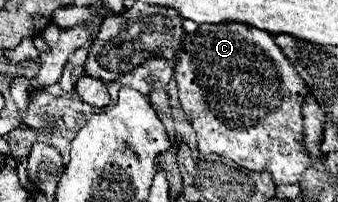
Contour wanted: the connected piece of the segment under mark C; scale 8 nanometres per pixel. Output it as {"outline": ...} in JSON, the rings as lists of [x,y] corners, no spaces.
{"outline":[[[206,23],[184,37],[176,59],[178,99],[196,131],[198,153],[216,153],[254,173],[268,171],[276,185],[298,183],[310,165],[302,147],[302,95],[308,89],[272,35],[244,23]]]}

